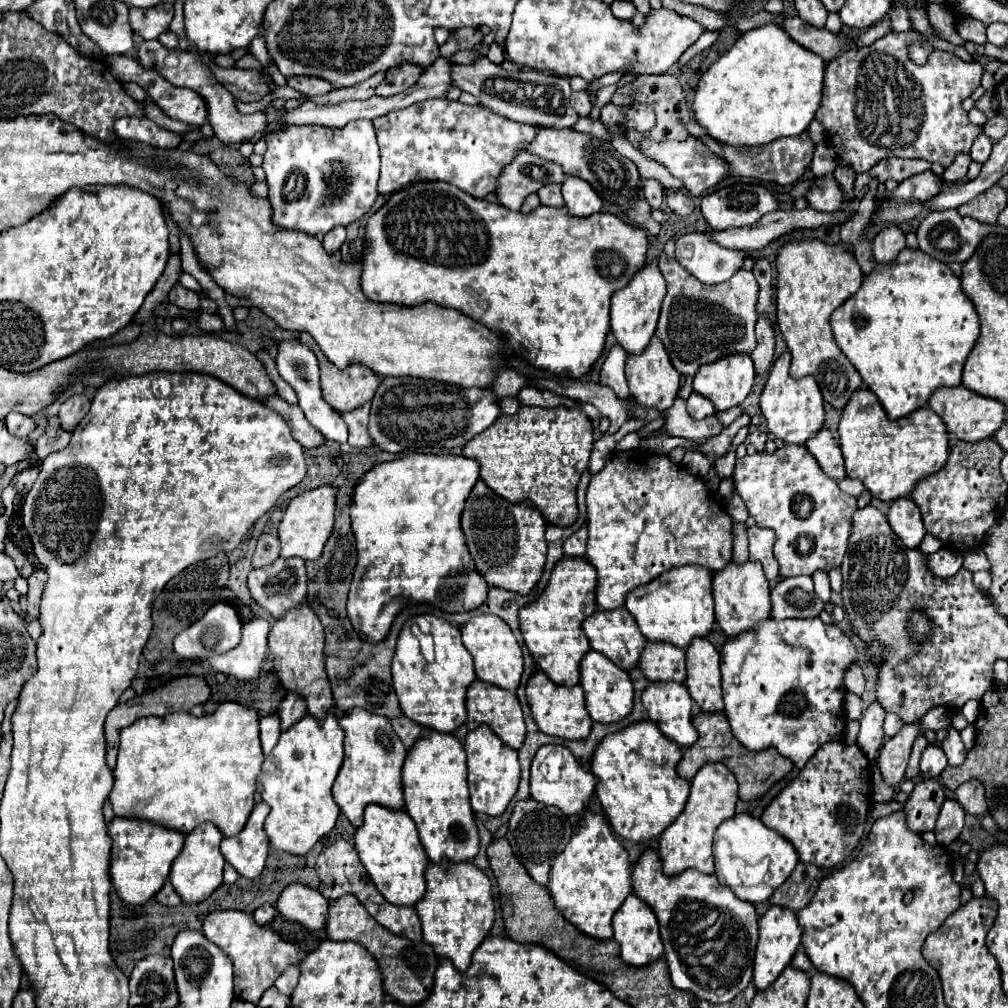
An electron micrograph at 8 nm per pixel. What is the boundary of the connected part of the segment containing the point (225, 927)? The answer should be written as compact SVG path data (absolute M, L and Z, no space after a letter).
M241 910L211 912L203 920L203 934L231 956L235 972L235 998L251 1004L257 1004L263 992L273 986L277 976L281 976L281 972L299 958L299 948L295 944L283 940L271 928L257 926L253 916Z

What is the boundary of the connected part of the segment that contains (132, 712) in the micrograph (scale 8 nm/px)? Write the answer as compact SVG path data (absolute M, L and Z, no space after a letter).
M183 676L183 678L175 678L167 684L163 684L161 688L157 690L151 690L147 694L141 694L141 696L135 696L133 700L129 702L123 702L123 704L117 704L109 714L107 714L107 720L105 720L105 736L107 736L107 766L113 770L115 768L115 758L117 758L117 748L119 748L119 732L127 726L131 726L135 720L139 718L145 718L145 716L167 716L167 714L173 714L173 712L189 712L193 706L197 704L205 704L207 698L209 698L211 690L207 686L207 682L203 678L197 678L197 676Z

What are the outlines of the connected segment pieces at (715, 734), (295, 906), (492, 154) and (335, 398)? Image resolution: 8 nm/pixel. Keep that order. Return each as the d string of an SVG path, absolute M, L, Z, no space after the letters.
M699 712L693 718L693 726L699 732L699 740L693 746L685 748L683 758L677 764L677 774L685 780L691 780L703 764L721 762L735 774L735 778L739 782L739 798L753 800L753 798L763 796L775 782L785 778L793 768L793 762L789 758L783 758L781 754L777 754L773 748L753 752L753 750L747 750L743 744L739 744L739 740L731 734L729 720L723 712Z
M289 884L277 902L277 910L293 922L303 924L309 930L323 930L327 920L329 900L303 884Z
M445 98L439 100L425 100L421 104L413 104L409 108L389 112L389 116L381 116L373 120L377 142L381 150L381 178L377 192L381 196L393 194L401 188L405 188L411 182L419 180L441 180L455 184L463 192L485 198L487 194L493 194L497 190L497 176L501 174L501 168L513 160L513 156L521 150L525 150L525 144L531 144L537 136L537 128L529 124L521 124L515 120L509 120L485 106L465 106L463 102L449 102Z
M301 332L299 340L317 354L321 366L323 398L329 400L329 404L337 412L343 414L355 410L375 396L375 390L381 384L381 376L375 376L371 368L363 364L353 364L345 370L339 370L335 364L327 360L327 356L321 352L317 342L307 332Z

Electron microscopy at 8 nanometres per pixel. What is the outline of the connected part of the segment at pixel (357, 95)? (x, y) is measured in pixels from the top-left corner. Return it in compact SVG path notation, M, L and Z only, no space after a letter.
M377 72L377 76L351 86L351 88L341 88L341 90L333 90L329 94L323 96L315 96L313 102L331 102L331 104L339 104L339 102L347 102L347 100L367 100L375 94L375 88L385 80L385 72Z

